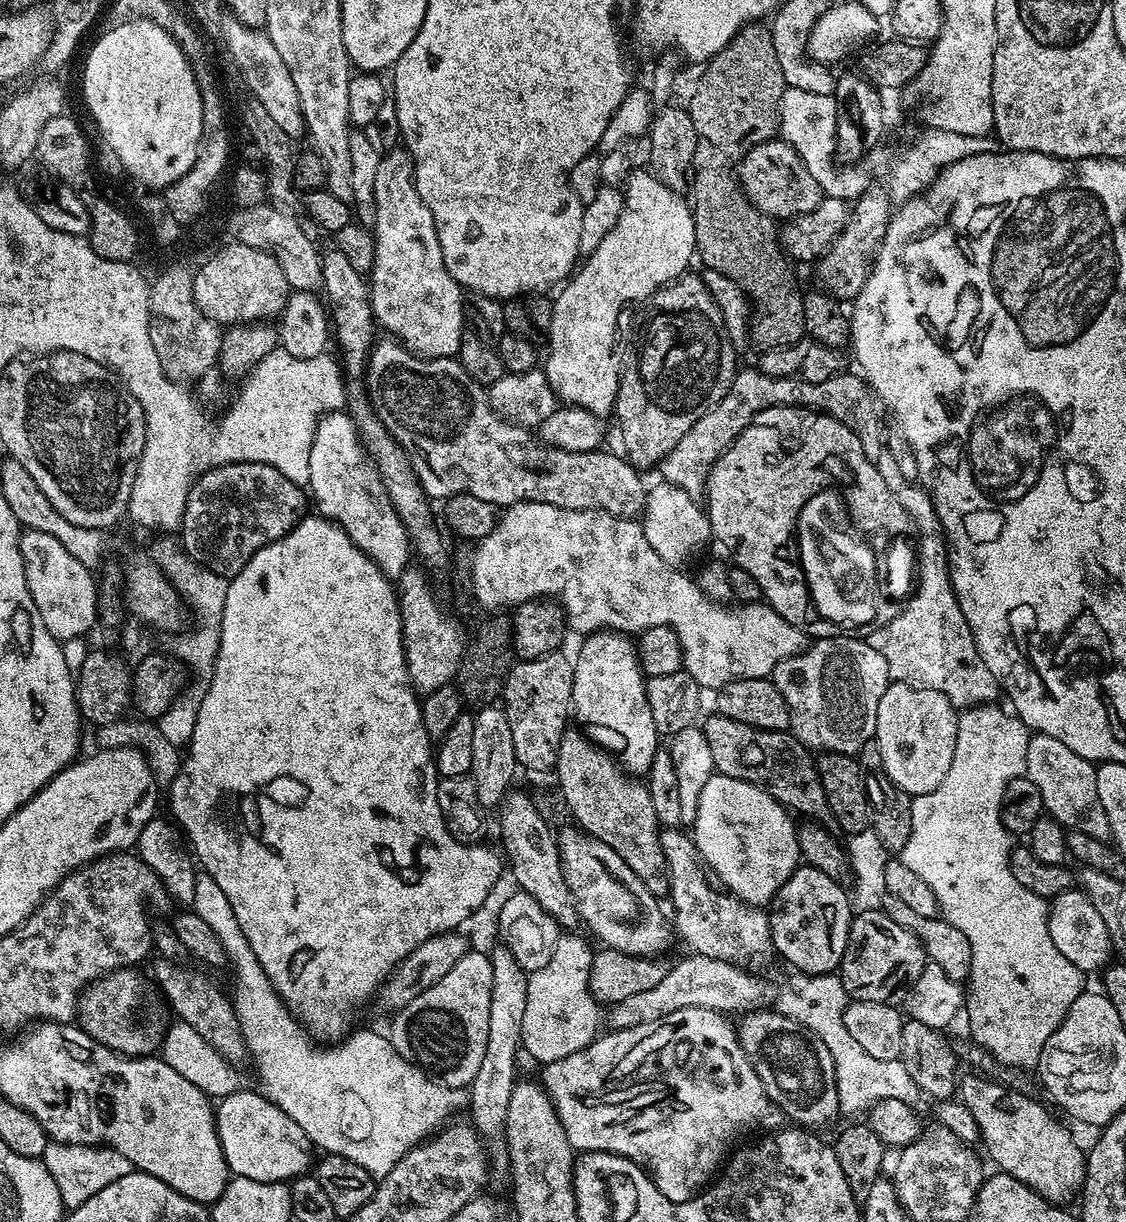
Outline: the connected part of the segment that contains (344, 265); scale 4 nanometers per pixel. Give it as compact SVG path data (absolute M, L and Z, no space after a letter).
M333 248L334 250L325 249L321 255L323 262L323 291L326 290L325 297L332 305L330 318L334 329L334 338L338 340L342 359L342 366L345 373L349 376L358 376L364 374L367 367L368 357L374 347L376 337L375 316L372 310L370 299L370 288L367 281L364 280L356 268L355 264L348 258L343 249Z

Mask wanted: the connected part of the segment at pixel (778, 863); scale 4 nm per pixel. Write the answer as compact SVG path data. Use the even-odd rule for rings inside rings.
M713 774L702 789L702 798L698 798L698 814L690 825L690 835L696 841L707 871L715 879L717 876L727 891L748 904L764 906L776 897L776 891L792 877L801 863L800 837L797 825L792 825L791 818L789 809L776 801L767 788L738 778Z

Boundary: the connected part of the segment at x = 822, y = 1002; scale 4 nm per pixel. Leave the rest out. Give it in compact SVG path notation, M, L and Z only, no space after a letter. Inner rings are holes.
M793 971L791 977L781 986L775 1011L790 1017L797 1024L808 1029L826 1046L835 1066L836 1090L841 1113L863 1113L882 1098L895 1098L913 1105L920 1091L914 1078L902 1060L871 1057L846 1029L844 1012L850 1002L845 994L839 975L810 975L807 972Z

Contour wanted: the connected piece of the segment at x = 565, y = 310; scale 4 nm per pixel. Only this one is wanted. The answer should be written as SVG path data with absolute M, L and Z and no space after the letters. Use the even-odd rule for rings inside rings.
M633 171L623 185L624 209L618 222L614 222L614 230L604 235L598 250L587 253L585 260L588 261L585 264L583 261L573 271L567 283L559 289L560 293L555 293L552 301L554 322L550 322L550 334L546 341L548 361L542 364L550 386L565 405L585 408L601 418L615 409L620 373L630 348L629 341L627 344L620 333L624 311L631 304L643 305L663 284L684 275L689 271L691 264L688 263L696 256L694 218L689 201L662 183L651 171L640 171Z

